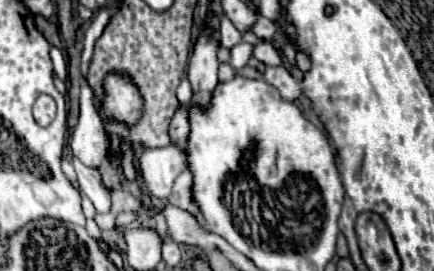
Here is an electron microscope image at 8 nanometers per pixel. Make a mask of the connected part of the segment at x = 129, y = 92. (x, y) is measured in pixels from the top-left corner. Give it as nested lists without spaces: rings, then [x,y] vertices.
[[[108,72],[102,82],[104,98],[96,102],[96,110],[100,118],[134,126],[142,118],[144,100],[138,92],[138,86],[128,78],[128,74]]]

